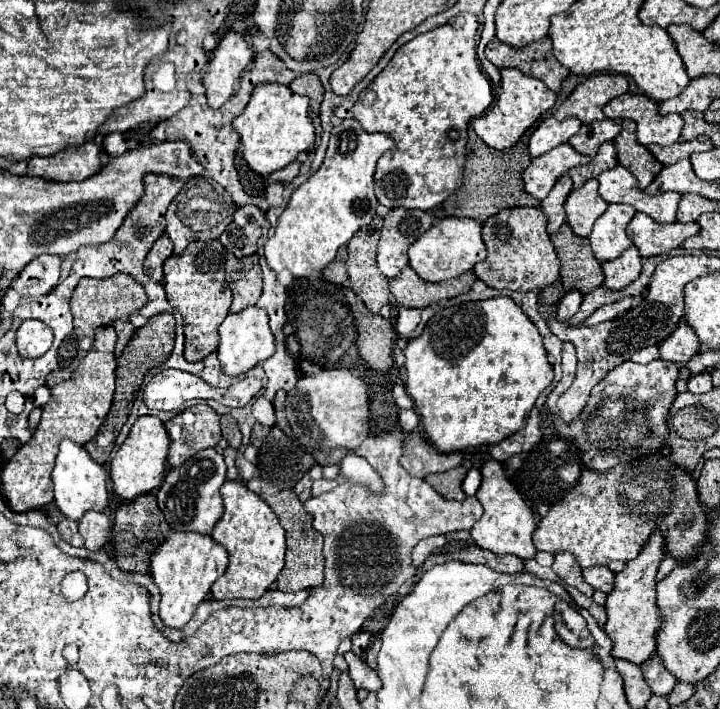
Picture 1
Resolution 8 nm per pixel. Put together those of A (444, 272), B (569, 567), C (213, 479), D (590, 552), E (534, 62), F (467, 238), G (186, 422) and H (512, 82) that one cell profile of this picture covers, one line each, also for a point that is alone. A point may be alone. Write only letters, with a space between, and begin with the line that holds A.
A F
B
C
D
E
G
H

